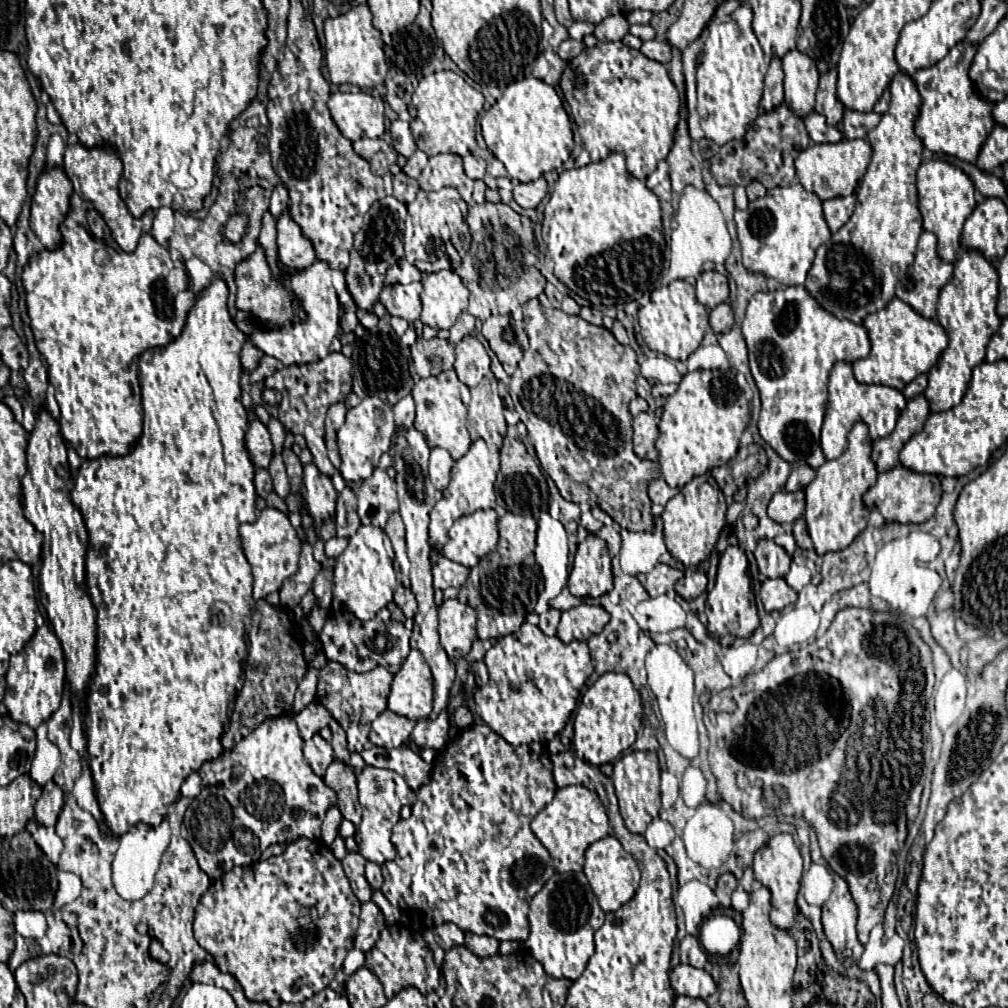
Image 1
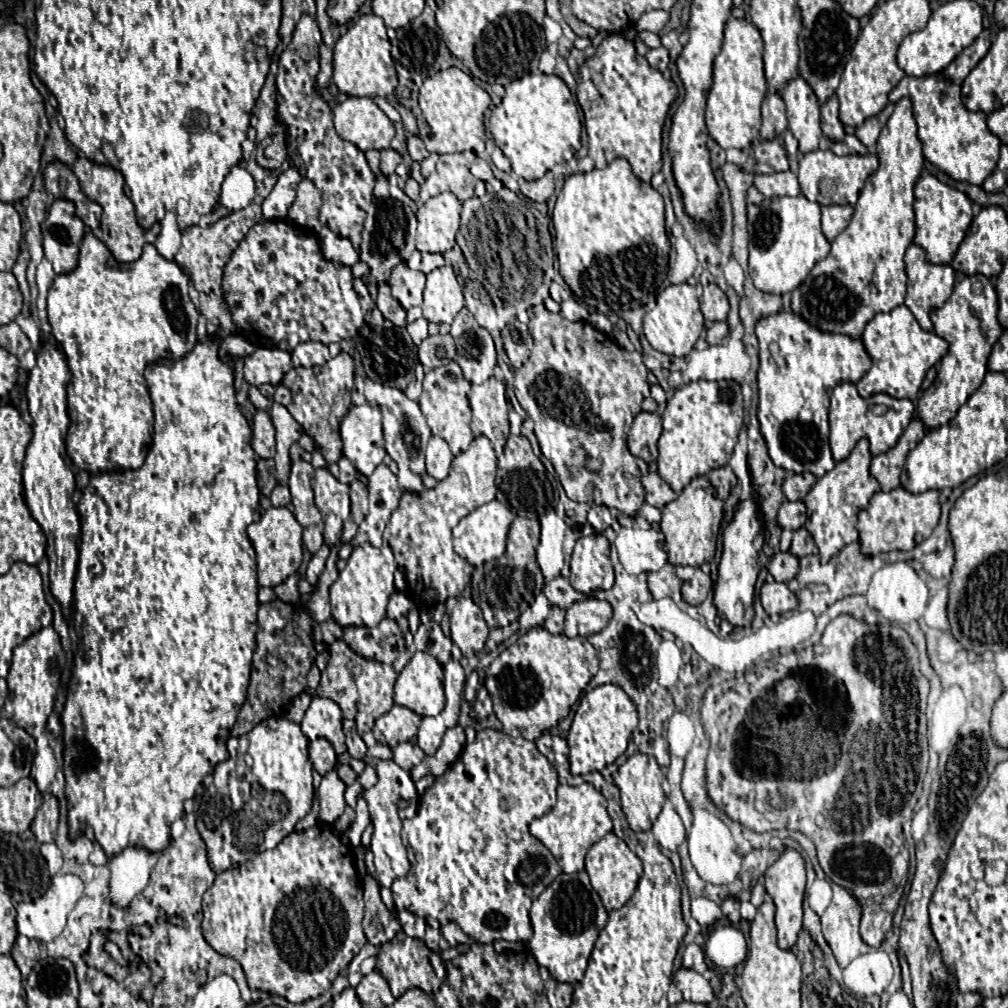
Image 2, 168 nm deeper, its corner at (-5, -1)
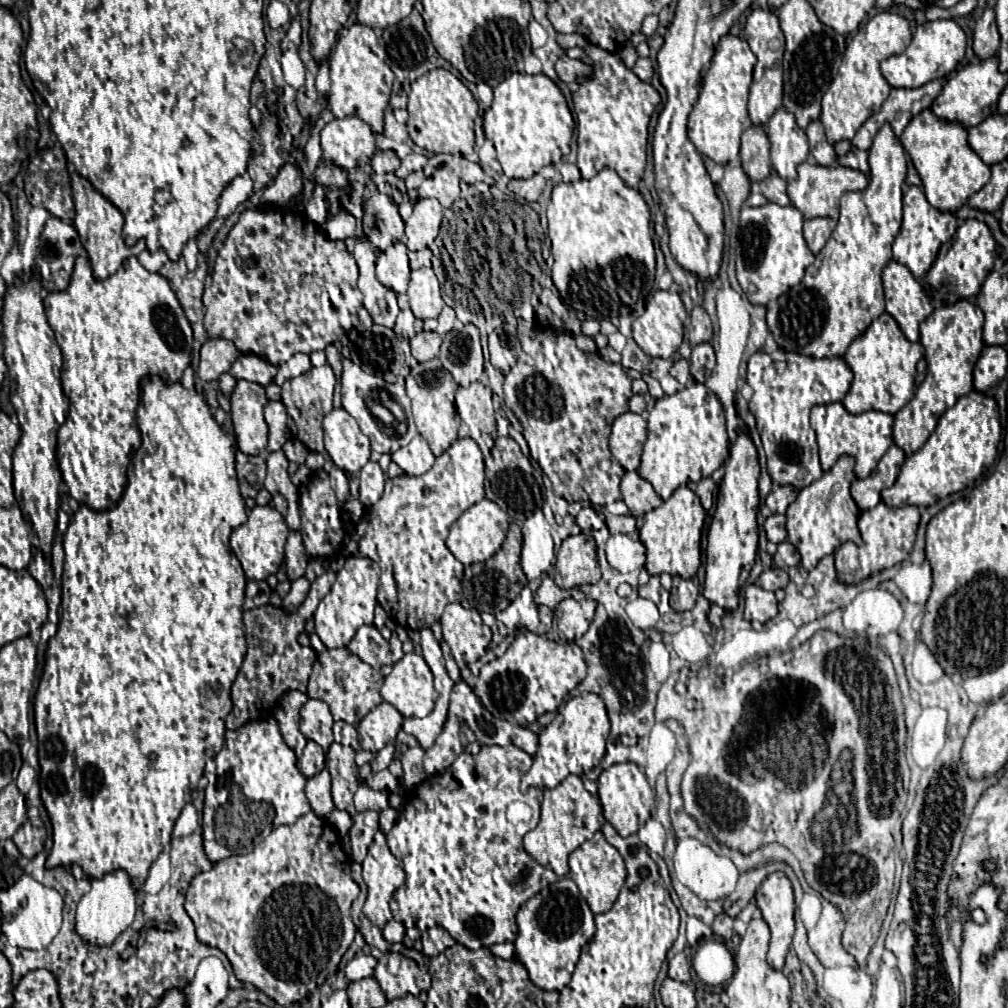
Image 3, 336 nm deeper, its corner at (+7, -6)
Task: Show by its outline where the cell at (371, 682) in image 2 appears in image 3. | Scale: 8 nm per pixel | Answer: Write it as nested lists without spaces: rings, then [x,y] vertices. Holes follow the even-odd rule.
[[[332,648],[324,650],[314,662],[314,670],[308,682],[308,698],[324,700],[330,706],[334,720],[344,720],[356,726],[372,708],[376,708],[382,702],[380,696],[382,682],[384,676],[366,662],[362,662],[348,648]]]

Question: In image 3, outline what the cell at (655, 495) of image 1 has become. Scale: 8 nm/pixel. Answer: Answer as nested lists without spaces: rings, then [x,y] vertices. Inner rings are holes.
[[[626,472],[620,482],[622,500],[628,506],[630,516],[644,516],[646,512],[658,508],[662,500],[656,496],[654,488],[642,480],[636,472]]]

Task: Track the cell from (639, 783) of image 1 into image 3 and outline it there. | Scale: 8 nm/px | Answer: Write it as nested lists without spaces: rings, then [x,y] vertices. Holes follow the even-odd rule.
[[[634,762],[614,764],[608,770],[604,770],[598,778],[598,798],[600,798],[602,814],[606,822],[610,822],[620,836],[630,836],[640,828],[642,822],[658,817],[656,814],[658,799],[655,790],[648,784],[644,772]],[[652,812],[655,812],[655,815]]]

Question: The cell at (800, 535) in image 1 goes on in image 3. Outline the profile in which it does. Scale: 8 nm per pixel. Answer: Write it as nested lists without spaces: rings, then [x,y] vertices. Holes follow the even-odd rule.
[[[780,542],[778,550],[774,554],[774,566],[782,568],[782,570],[788,570],[790,566],[796,566],[798,562],[800,562],[798,550],[790,542]]]

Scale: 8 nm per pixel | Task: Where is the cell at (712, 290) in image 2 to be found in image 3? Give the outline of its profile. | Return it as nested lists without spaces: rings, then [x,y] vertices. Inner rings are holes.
[[[700,306],[692,310],[692,330],[694,332],[688,334],[688,340],[692,346],[712,340],[712,322],[710,322],[706,310]]]

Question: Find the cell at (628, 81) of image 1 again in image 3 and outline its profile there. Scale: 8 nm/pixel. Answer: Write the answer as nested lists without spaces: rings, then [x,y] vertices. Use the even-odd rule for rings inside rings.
[[[592,44],[584,50],[594,60],[594,74],[572,94],[577,118],[576,164],[586,180],[602,168],[612,168],[630,188],[638,188],[646,168],[648,122],[654,108],[660,104],[660,94],[650,84],[636,78],[616,54],[608,54]]]

